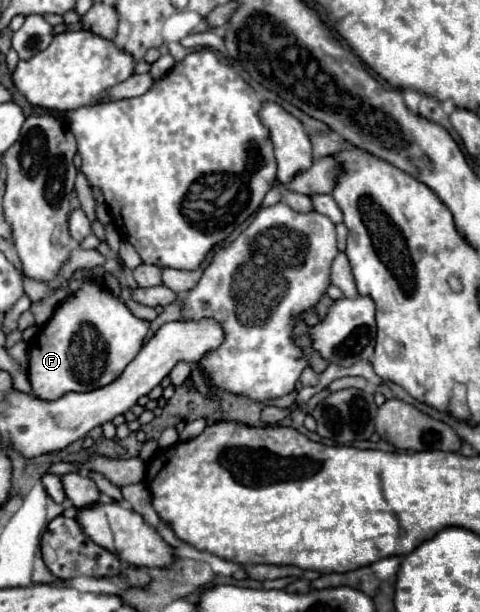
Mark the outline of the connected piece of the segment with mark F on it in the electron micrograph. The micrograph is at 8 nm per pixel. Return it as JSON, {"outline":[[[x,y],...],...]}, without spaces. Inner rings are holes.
{"outline":[[[83,278],[81,286],[69,292],[59,302],[49,322],[45,322],[43,328],[39,328],[39,332],[29,342],[27,374],[33,394],[45,400],[57,400],[65,392],[91,392],[111,384],[125,370],[125,366],[137,356],[147,338],[147,332],[149,322],[133,316],[121,298],[113,296],[101,282]]]}

